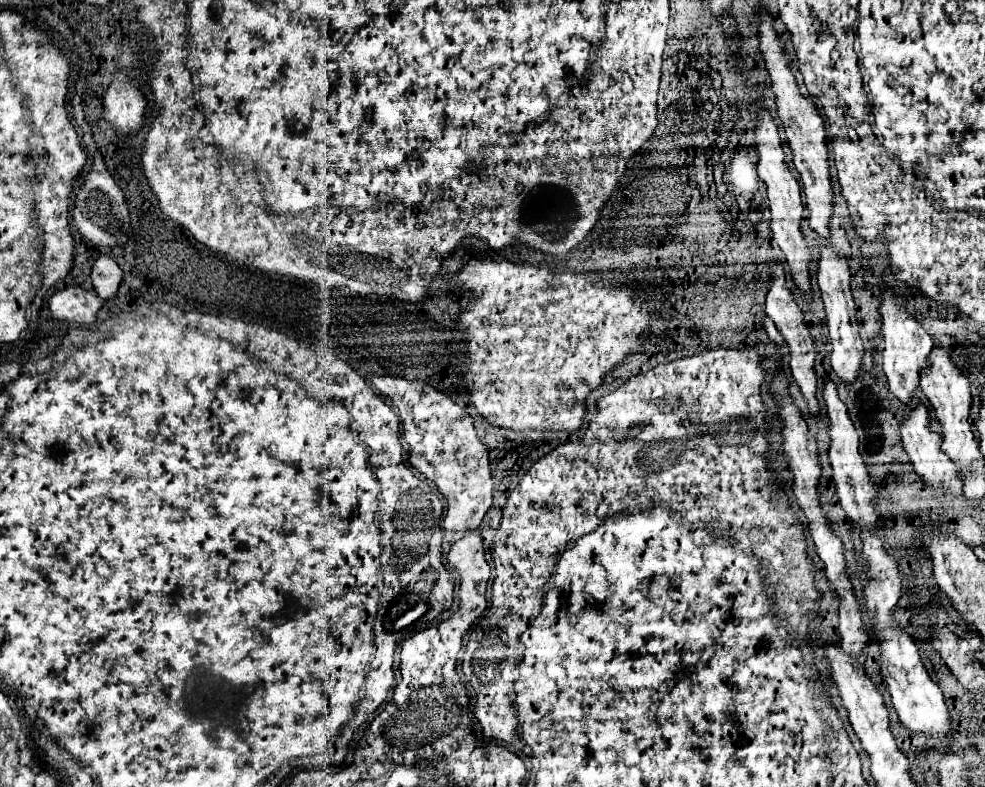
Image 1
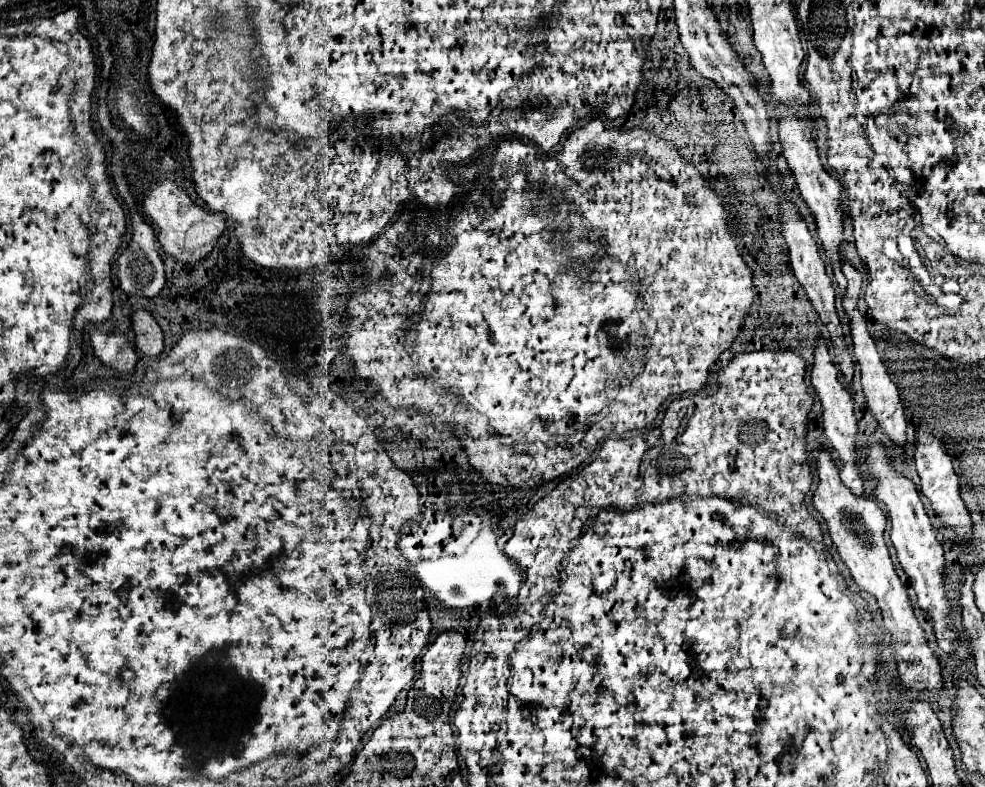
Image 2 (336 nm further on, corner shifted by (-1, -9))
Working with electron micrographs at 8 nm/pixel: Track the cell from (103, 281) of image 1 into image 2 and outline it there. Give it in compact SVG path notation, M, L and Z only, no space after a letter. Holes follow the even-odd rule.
M144 309L134 311L132 329L134 329L134 335L136 335L136 347L144 355L156 357L164 351L162 329L158 327L158 323L154 321L154 317L148 311L144 311Z

